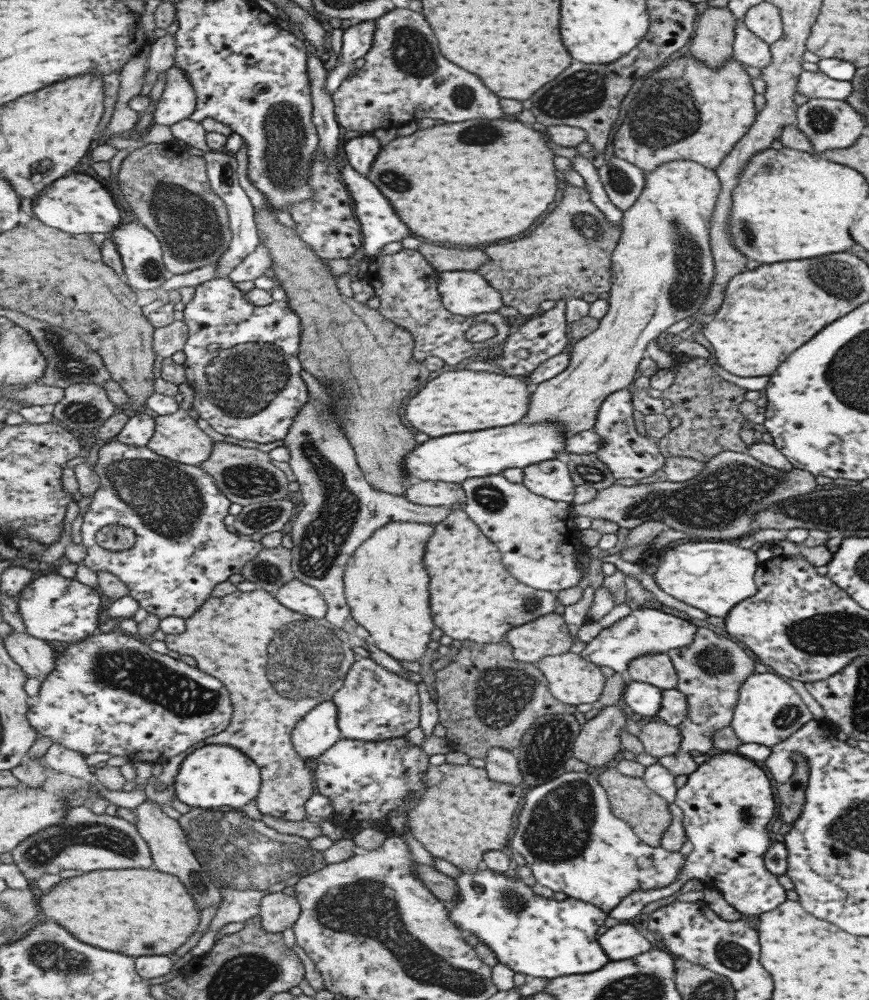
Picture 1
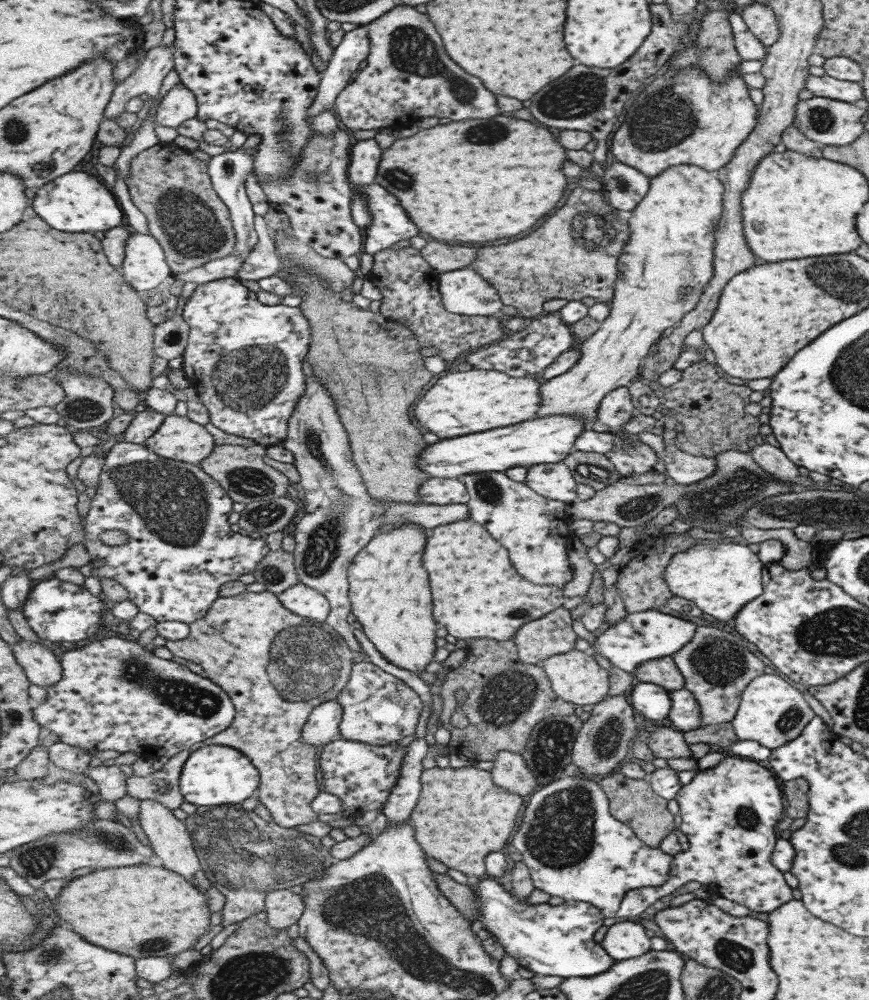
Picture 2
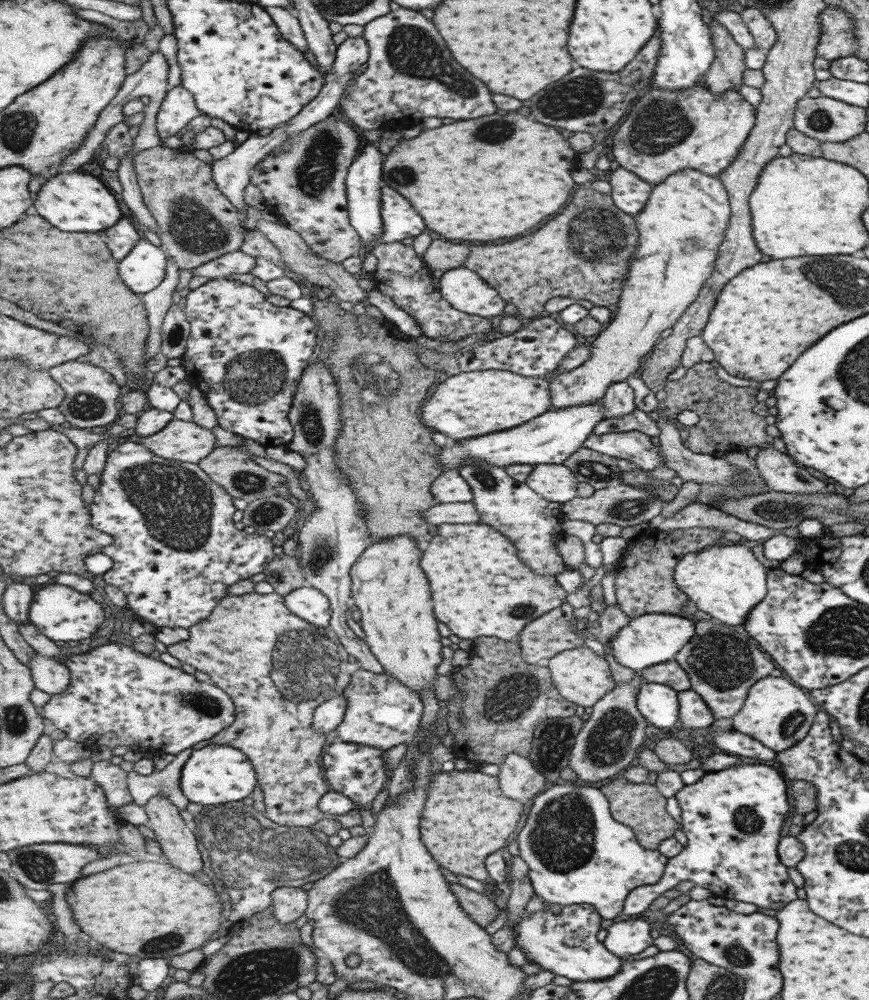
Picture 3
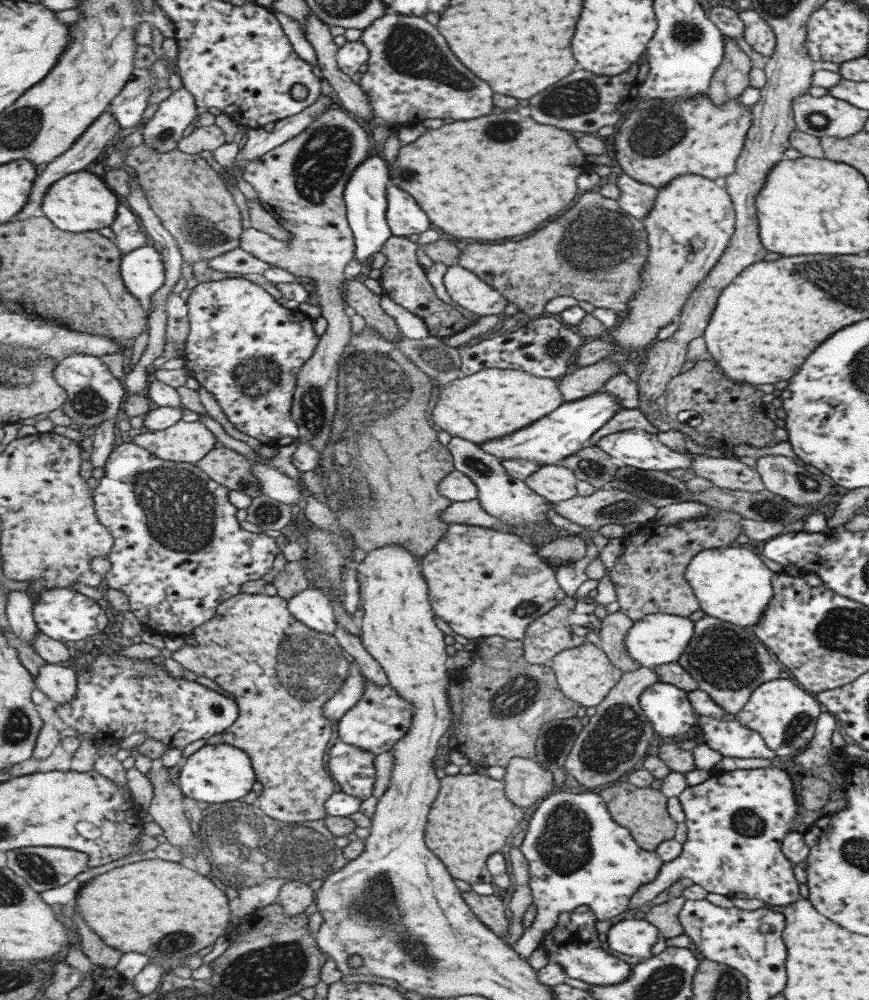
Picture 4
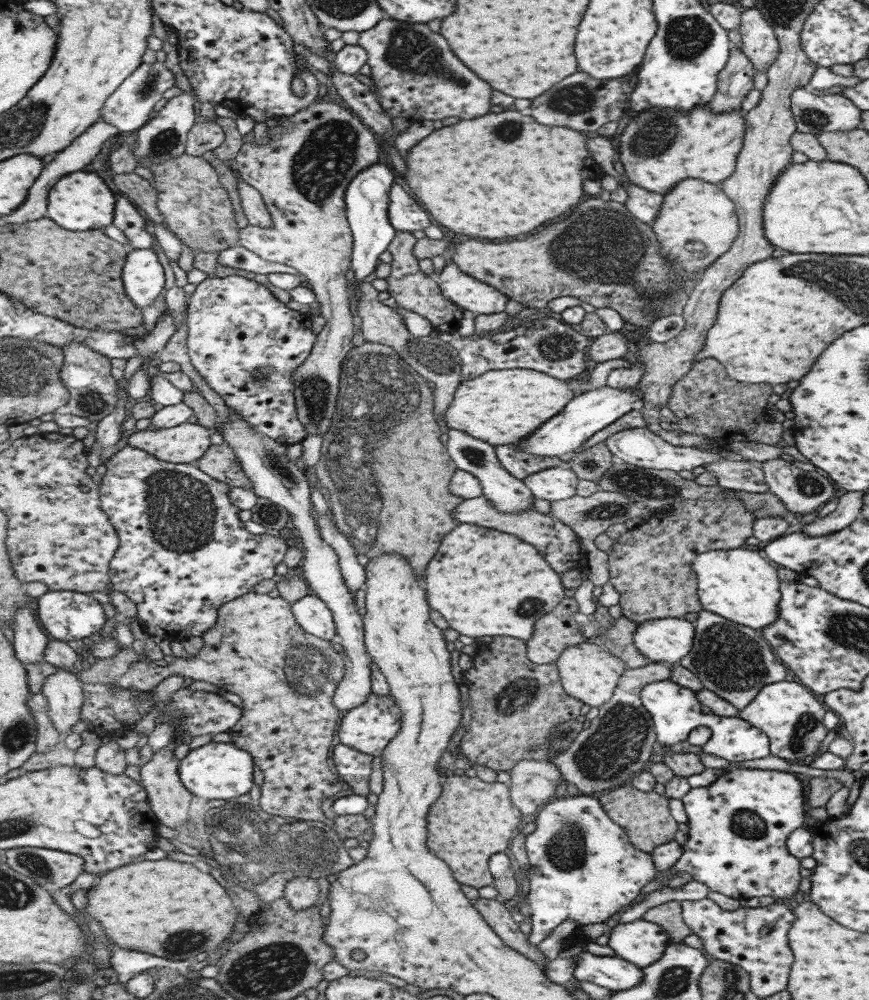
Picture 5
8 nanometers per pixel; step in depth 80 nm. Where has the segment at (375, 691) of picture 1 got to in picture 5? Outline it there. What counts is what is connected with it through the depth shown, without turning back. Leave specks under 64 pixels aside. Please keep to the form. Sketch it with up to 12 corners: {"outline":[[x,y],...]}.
{"outline":[[373,693],[345,712],[341,743],[381,757],[403,725],[395,698]]}

